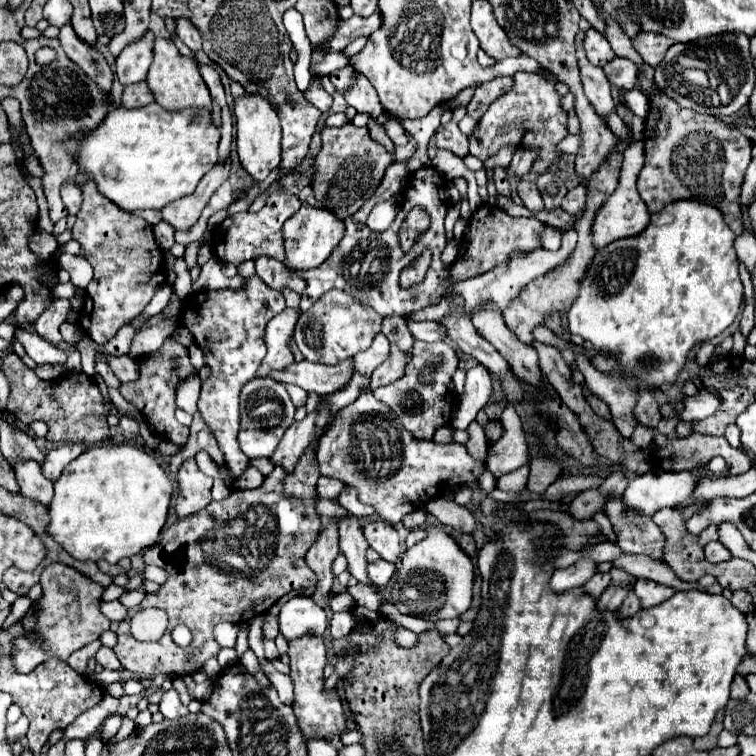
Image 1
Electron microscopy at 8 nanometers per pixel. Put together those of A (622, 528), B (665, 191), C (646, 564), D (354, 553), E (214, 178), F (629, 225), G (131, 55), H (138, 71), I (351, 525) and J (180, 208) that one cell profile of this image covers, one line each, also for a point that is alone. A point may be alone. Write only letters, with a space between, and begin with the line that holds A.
A
B
C
D I
E J
F
G H

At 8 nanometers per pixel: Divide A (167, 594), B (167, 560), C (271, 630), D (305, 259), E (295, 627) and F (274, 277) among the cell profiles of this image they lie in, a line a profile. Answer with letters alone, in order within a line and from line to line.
A B
C
D
E
F

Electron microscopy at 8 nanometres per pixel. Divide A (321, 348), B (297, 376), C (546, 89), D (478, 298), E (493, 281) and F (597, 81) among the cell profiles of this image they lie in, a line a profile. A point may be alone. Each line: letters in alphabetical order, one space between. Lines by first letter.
A
B
C
D E
F

